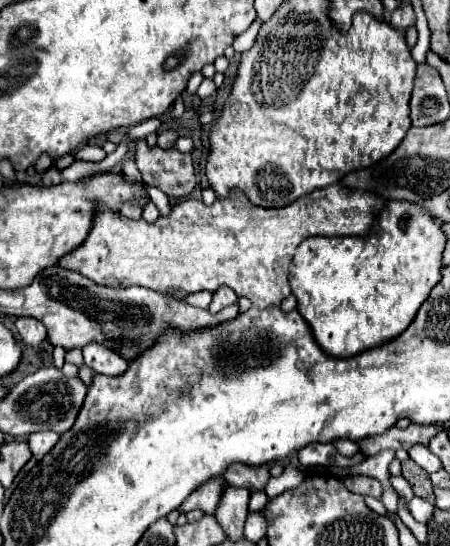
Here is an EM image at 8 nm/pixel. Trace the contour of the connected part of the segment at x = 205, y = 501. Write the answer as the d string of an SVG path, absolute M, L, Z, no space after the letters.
M216 478L216 482L208 482L208 486L200 486L200 490L196 490L196 494L192 494L192 498L188 498L184 506L180 506L180 512L190 512L194 508L200 508L206 514L214 514L224 494L224 486L226 486L224 478Z

